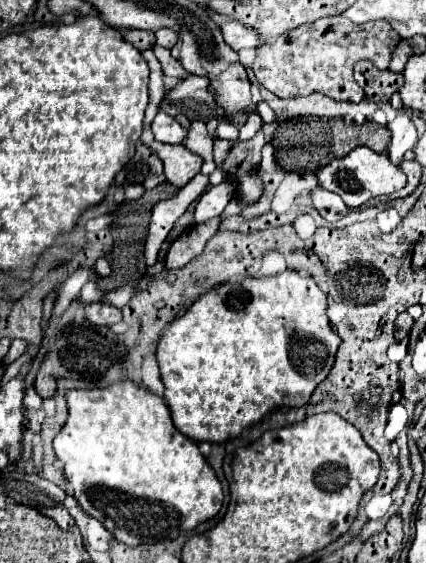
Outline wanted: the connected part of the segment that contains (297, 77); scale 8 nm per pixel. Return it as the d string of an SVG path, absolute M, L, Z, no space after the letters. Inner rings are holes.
M331 16L317 20L309 26L291 30L273 44L265 44L257 50L253 72L259 84L279 98L297 98L321 92L341 102L361 102L365 98L363 88L353 78L353 68L359 60L371 60L379 70L389 70L393 50L399 46L401 36L385 20L373 20L355 24L345 16Z

